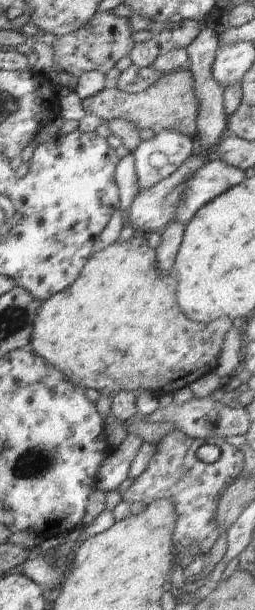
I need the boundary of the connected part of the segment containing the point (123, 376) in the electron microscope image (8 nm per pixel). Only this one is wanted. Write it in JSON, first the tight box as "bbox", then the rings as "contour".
{"bbox":[28,233,233,400],"contour":[[[137,233],[125,242],[117,240],[92,254],[79,278],[67,290],[51,295],[42,303],[28,348],[48,365],[63,371],[75,386],[95,388],[111,400],[121,391],[147,390],[156,397],[175,393],[215,370],[225,334],[233,328],[229,317],[208,323],[188,319],[177,302],[177,291],[177,278],[173,273],[166,275],[159,270],[156,249],[147,240]]]}

